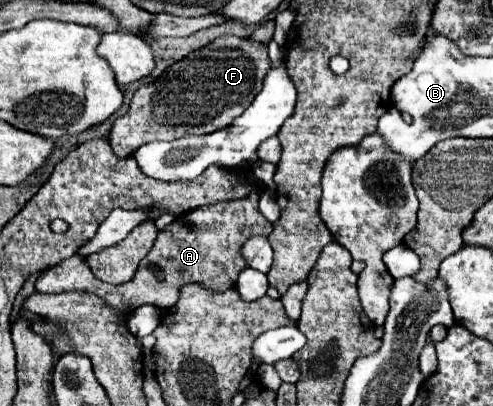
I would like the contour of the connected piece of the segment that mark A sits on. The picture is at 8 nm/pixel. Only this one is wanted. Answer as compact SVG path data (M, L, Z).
M253 192L247 198L233 202L217 202L201 206L193 212L181 214L165 230L159 232L153 250L141 260L137 274L131 282L113 286L93 276L89 264L81 256L71 256L59 266L49 268L35 280L35 290L43 294L61 294L73 290L87 290L103 298L107 304L123 314L133 314L143 304L171 308L179 300L179 290L185 284L199 284L215 292L225 292L235 286L241 270L247 268L241 248L245 240L257 234L269 234L273 224L259 212L259 194Z

